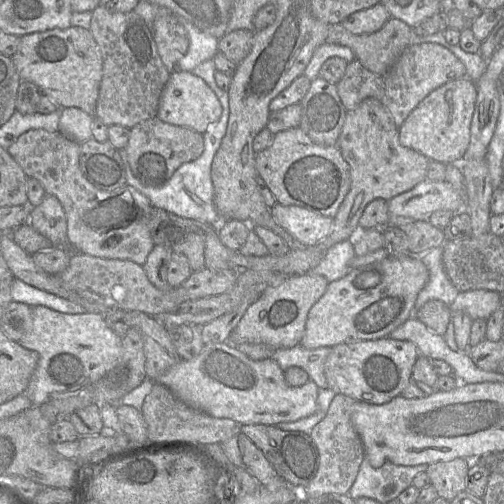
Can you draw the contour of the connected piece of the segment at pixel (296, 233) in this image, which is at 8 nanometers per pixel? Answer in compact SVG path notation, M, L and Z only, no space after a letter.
M276 203L270 213L303 246L313 246L324 240L332 231L333 218L295 205Z

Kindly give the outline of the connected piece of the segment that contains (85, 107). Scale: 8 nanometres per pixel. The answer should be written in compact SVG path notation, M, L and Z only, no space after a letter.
M70 26L25 35L20 38L13 58L21 80L35 84L60 108L79 108L94 117L103 76L103 61L100 47L90 29Z

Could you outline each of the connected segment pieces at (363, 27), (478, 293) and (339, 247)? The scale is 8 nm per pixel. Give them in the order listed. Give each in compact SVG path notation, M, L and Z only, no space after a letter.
M378 3L365 10L354 12L340 24L355 35L372 34L380 30L390 18L391 15L386 7Z
M485 289L460 292L449 306L452 313L462 312L473 321L488 319L502 306L501 294Z
M355 237L330 247L322 261L307 274L323 276L329 283L345 277L351 270L349 263L355 256L354 242Z

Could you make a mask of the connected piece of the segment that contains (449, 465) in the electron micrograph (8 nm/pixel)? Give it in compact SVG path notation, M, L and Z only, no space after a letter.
M455 458L447 462L429 464L425 473L438 497L451 501L466 490L466 478L473 461Z

